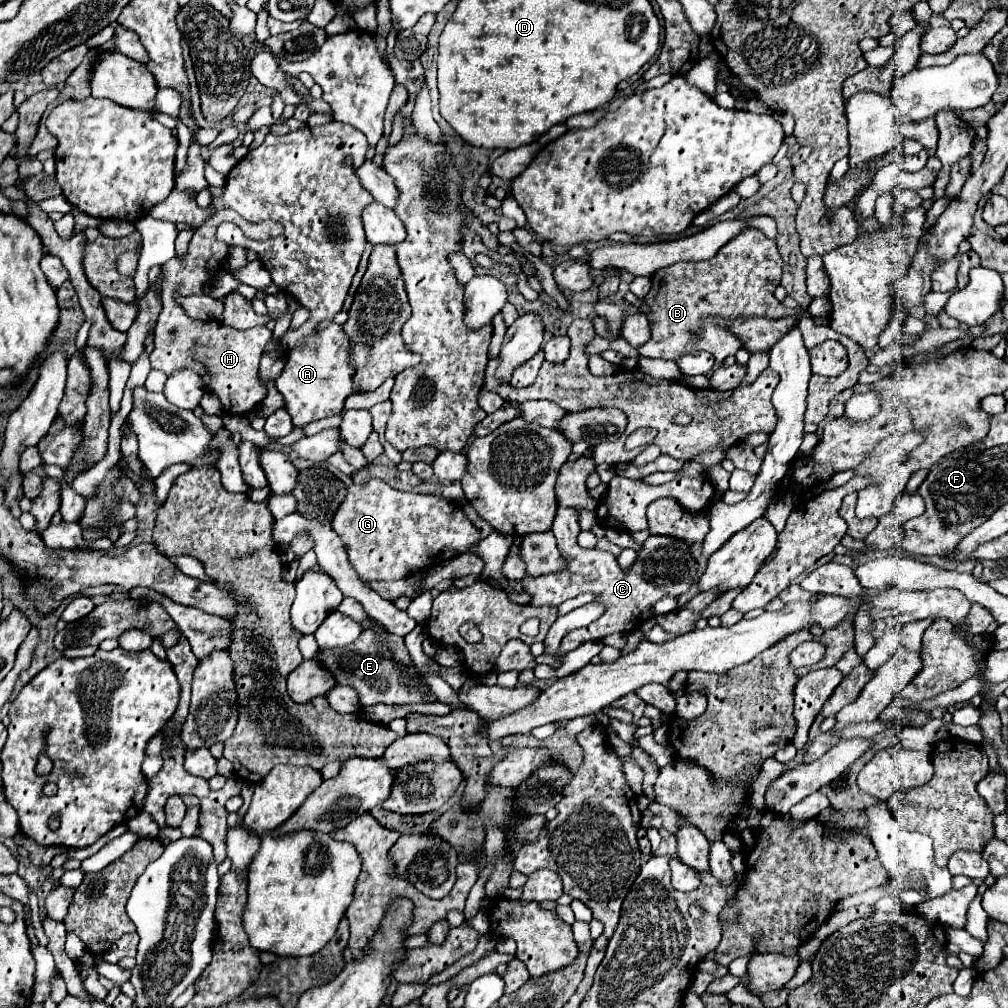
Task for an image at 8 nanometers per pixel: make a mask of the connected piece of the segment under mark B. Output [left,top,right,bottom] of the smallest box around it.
[639,229,804,365]

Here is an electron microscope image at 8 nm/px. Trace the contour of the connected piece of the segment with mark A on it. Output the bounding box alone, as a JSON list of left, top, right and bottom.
[275,321,357,427]

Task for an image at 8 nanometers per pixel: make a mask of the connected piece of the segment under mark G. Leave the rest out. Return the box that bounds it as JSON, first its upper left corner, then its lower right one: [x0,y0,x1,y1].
[333,479,479,581]

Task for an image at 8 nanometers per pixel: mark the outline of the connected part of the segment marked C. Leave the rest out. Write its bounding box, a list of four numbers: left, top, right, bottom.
[523,507,697,653]

